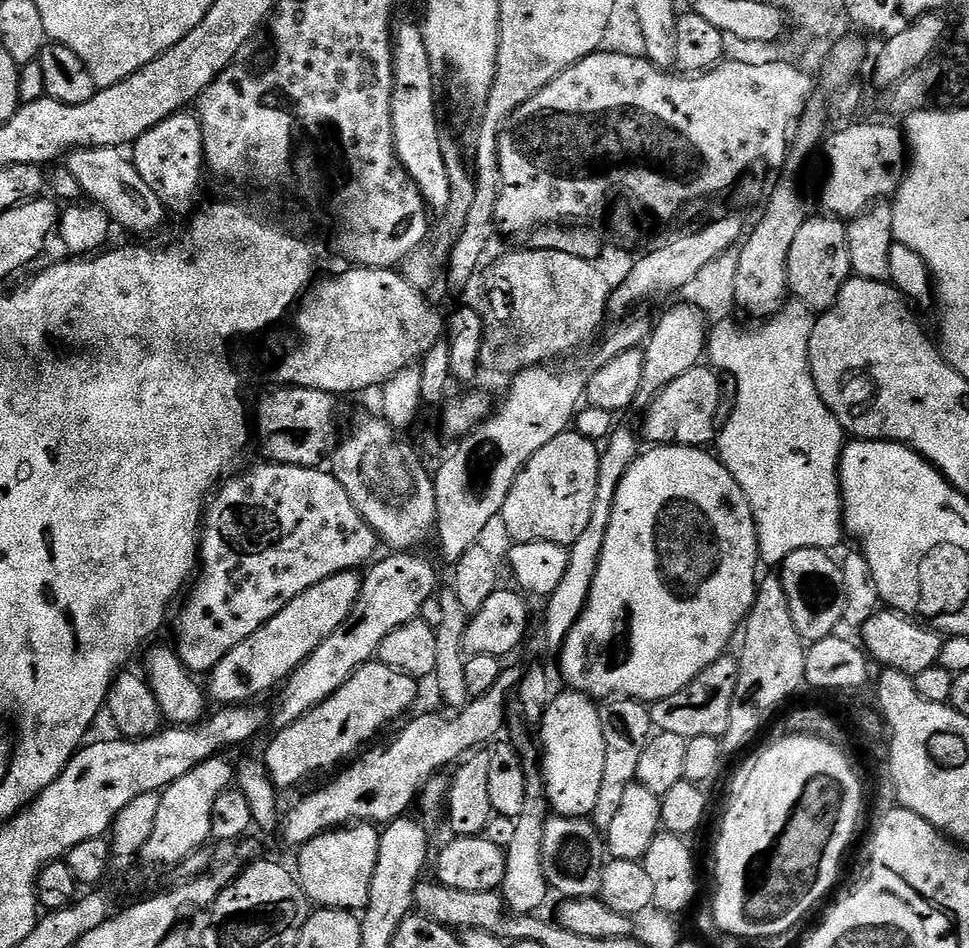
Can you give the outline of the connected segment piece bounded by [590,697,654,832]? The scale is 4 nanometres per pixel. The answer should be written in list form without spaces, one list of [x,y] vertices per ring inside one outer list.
[[[628,697],[610,698],[599,705],[599,720],[602,722],[602,734],[606,743],[606,769],[603,771],[602,785],[598,792],[598,801],[592,811],[591,821],[597,829],[606,832],[629,786],[635,783],[638,761],[654,732],[651,711],[641,702]]]

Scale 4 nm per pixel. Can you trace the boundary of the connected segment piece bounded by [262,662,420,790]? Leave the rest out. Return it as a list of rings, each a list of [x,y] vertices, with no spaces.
[[[363,664],[350,678],[350,682],[346,682],[346,686],[326,698],[326,702],[307,712],[298,722],[275,733],[276,737],[269,742],[262,757],[262,763],[267,768],[272,783],[277,789],[283,790],[292,788],[327,768],[339,769],[361,749],[371,745],[376,732],[382,731],[391,720],[398,719],[403,712],[413,711],[412,703],[420,692],[416,684],[419,684],[417,677],[396,672],[385,664]]]

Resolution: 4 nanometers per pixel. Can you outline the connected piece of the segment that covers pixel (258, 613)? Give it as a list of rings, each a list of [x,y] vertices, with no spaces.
[[[263,463],[241,476],[229,475],[215,489],[204,510],[200,525],[198,571],[191,585],[192,593],[190,588],[183,597],[184,605],[183,600],[179,605],[180,617],[176,620],[174,641],[180,661],[193,674],[211,673],[230,654],[230,650],[234,650],[234,646],[250,638],[250,634],[270,622],[278,610],[310,586],[334,574],[363,569],[377,555],[376,531],[365,522],[362,514],[358,514],[358,510],[354,510],[350,494],[342,490],[342,482],[338,482],[331,471],[293,464]]]

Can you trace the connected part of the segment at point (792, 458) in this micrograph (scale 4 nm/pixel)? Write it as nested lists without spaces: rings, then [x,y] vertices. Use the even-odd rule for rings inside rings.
[[[799,302],[791,303],[785,303],[776,315],[757,323],[757,328],[739,328],[733,322],[717,323],[706,341],[711,367],[721,373],[729,372],[736,379],[736,405],[728,421],[727,416],[723,421],[714,448],[750,502],[761,561],[775,566],[783,565],[794,550],[832,550],[846,536],[844,501],[840,498],[840,454],[844,451],[846,433],[826,402],[822,402],[808,365],[813,317]]]

